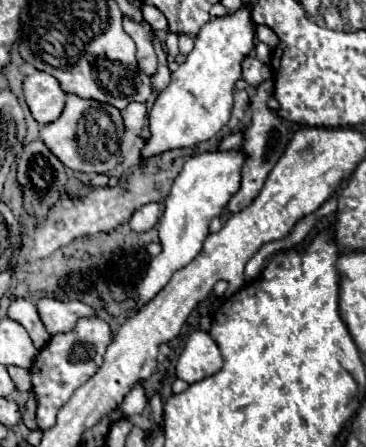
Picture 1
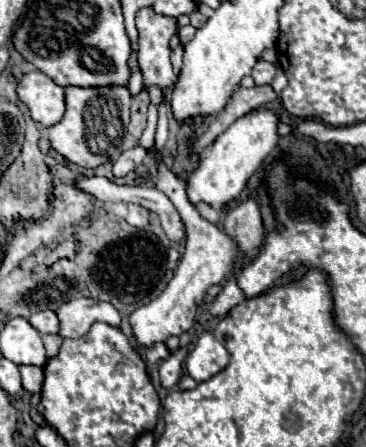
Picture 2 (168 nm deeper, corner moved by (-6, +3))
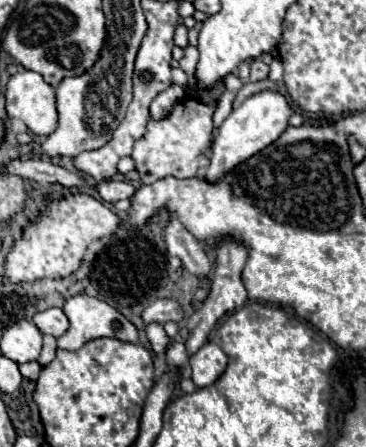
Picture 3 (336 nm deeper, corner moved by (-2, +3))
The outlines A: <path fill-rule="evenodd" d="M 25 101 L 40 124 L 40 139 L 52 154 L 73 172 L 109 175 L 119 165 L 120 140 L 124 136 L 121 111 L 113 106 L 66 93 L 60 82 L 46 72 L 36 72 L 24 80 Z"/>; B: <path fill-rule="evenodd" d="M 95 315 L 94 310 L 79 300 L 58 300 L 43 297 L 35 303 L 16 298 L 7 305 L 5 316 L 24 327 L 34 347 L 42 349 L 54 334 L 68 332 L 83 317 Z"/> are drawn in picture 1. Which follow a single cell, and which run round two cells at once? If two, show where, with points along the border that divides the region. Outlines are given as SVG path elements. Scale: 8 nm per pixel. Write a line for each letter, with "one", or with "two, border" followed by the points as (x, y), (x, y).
A: two, border (67, 93), (61, 114), (50, 123), (40, 127)
B: two, border (35, 303), (39, 319), (50, 337)

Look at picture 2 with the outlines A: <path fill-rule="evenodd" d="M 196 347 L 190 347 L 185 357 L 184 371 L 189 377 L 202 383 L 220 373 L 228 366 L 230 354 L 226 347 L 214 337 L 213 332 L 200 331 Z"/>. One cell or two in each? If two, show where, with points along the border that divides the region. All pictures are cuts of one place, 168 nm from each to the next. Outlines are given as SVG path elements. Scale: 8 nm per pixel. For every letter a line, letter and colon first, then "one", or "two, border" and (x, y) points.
A: one

